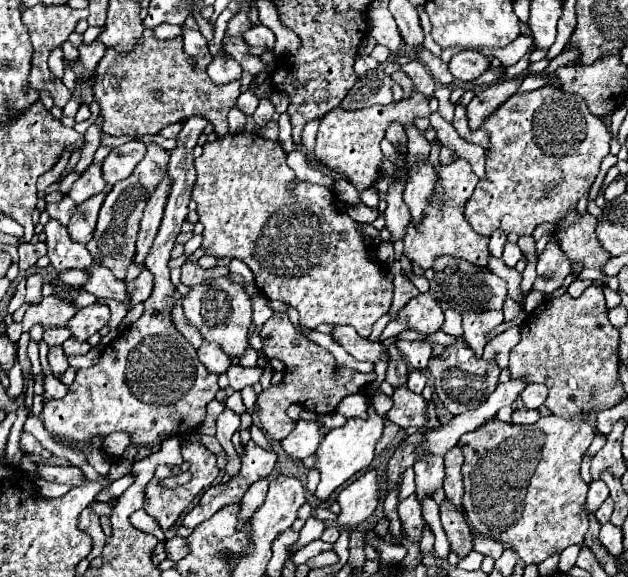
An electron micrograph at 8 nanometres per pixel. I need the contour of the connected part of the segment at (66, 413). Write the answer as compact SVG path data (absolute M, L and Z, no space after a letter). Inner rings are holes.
M190 117L190 119L184 123L184 127L182 127L182 131L180 131L180 135L178 135L178 147L172 151L172 157L170 157L170 163L168 163L168 175L170 175L170 199L166 201L166 209L164 209L164 217L162 217L160 231L158 231L158 235L156 235L156 239L154 239L154 245L152 245L148 257L146 257L146 267L154 273L154 291L152 291L150 299L144 301L144 315L142 315L134 325L130 325L130 327L126 327L124 331L120 331L120 335L118 335L108 347L102 349L100 361L98 361L96 365L92 365L92 367L88 367L88 369L78 369L76 379L74 379L74 383L68 387L68 395L66 395L66 397L44 403L44 409L42 409L42 421L44 421L46 431L48 431L58 443L62 443L64 447L68 447L68 449L72 449L72 451L80 451L78 445L80 445L80 443L90 443L94 437L102 437L102 439L106 439L106 437L108 437L110 433L114 433L114 431L124 431L124 433L130 435L130 445L132 445L132 447L138 447L138 459L134 459L134 461L146 459L146 457L150 455L150 451L146 451L146 447L150 447L150 443L160 443L160 441L162 441L162 435L168 435L168 437L174 437L174 435L184 437L184 435L188 435L190 431L194 431L194 427L198 429L198 427L204 423L206 415L208 415L208 413L206 413L206 405L216 397L216 393L218 393L218 389L220 389L220 387L218 387L218 375L206 371L206 367L204 367L204 365L200 363L200 359L196 357L196 349L190 347L190 343L186 343L186 339L184 339L182 335L178 335L178 331L176 331L176 327L174 327L174 323L172 323L172 319L170 319L170 311L172 311L172 307L174 307L174 291L176 291L176 287L170 283L168 261L170 261L170 251L172 251L172 247L174 247L174 243L176 243L176 237L178 237L178 233L180 233L180 227L182 227L182 223L186 221L186 215L188 215L188 203L190 203L190 193L192 193L192 185L194 185L194 157L192 157L192 149L194 149L196 141L198 141L198 135L204 131L206 125L208 125L206 119L202 119L202 117Z

